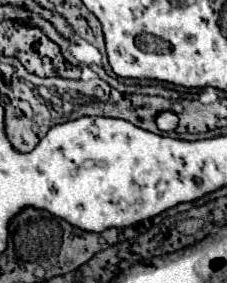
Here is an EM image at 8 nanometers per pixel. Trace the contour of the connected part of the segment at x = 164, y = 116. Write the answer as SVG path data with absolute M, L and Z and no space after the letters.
M164 111L164 113L158 115L156 123L158 123L158 129L160 129L160 131L172 133L172 131L178 127L178 117L176 117L174 113L170 113L170 111Z

